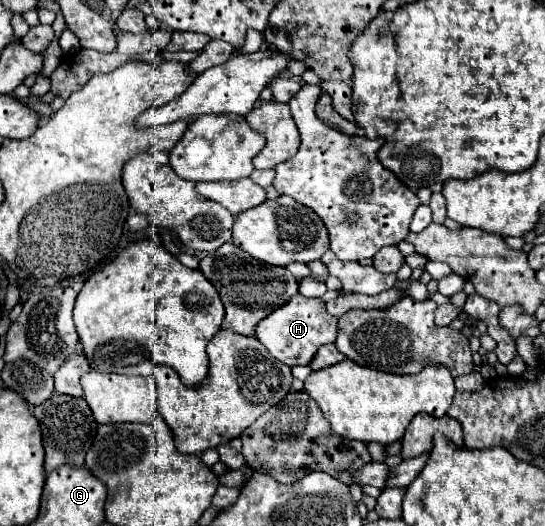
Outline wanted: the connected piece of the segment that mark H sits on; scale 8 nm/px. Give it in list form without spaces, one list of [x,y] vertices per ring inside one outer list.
[[[295,295],[289,299],[283,307],[267,315],[267,319],[261,319],[255,327],[257,339],[267,347],[275,359],[283,361],[285,365],[307,365],[317,349],[327,343],[335,343],[337,339],[337,317],[329,315],[325,309],[325,303],[319,299],[307,299],[303,295]]]

